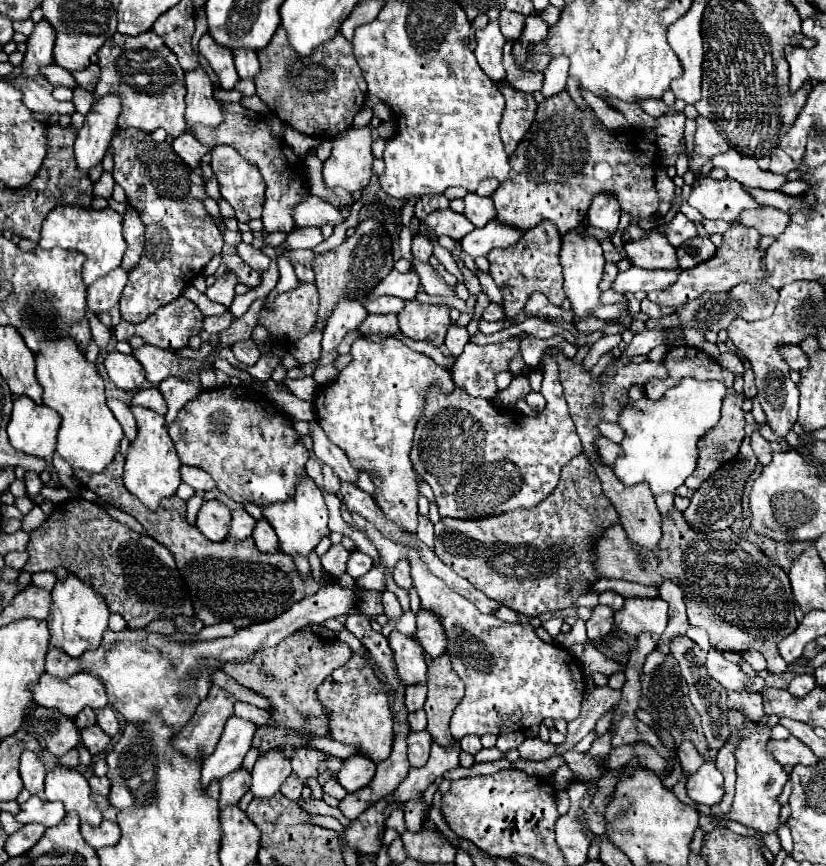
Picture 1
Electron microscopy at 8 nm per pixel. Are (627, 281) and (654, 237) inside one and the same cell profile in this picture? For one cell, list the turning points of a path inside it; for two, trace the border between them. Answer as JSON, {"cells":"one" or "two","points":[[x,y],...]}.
{"cells":"two","points":[[633,265],[636,265],[637,267],[642,267],[643,269],[650,270],[671,270],[679,268]]}

